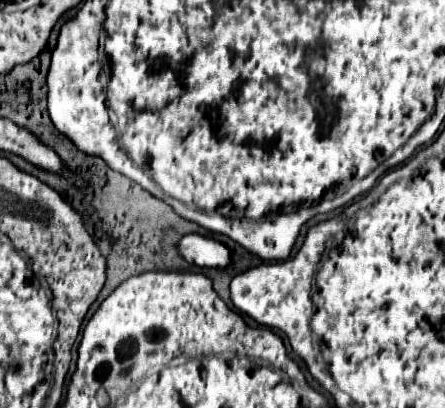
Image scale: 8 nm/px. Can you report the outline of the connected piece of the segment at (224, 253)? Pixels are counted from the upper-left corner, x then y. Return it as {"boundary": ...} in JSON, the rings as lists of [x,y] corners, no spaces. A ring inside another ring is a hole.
{"boundary":[[[196,233],[184,235],[182,241],[178,243],[178,247],[180,247],[182,257],[188,263],[194,263],[198,267],[224,269],[232,263],[232,253],[224,243],[196,235]]]}

